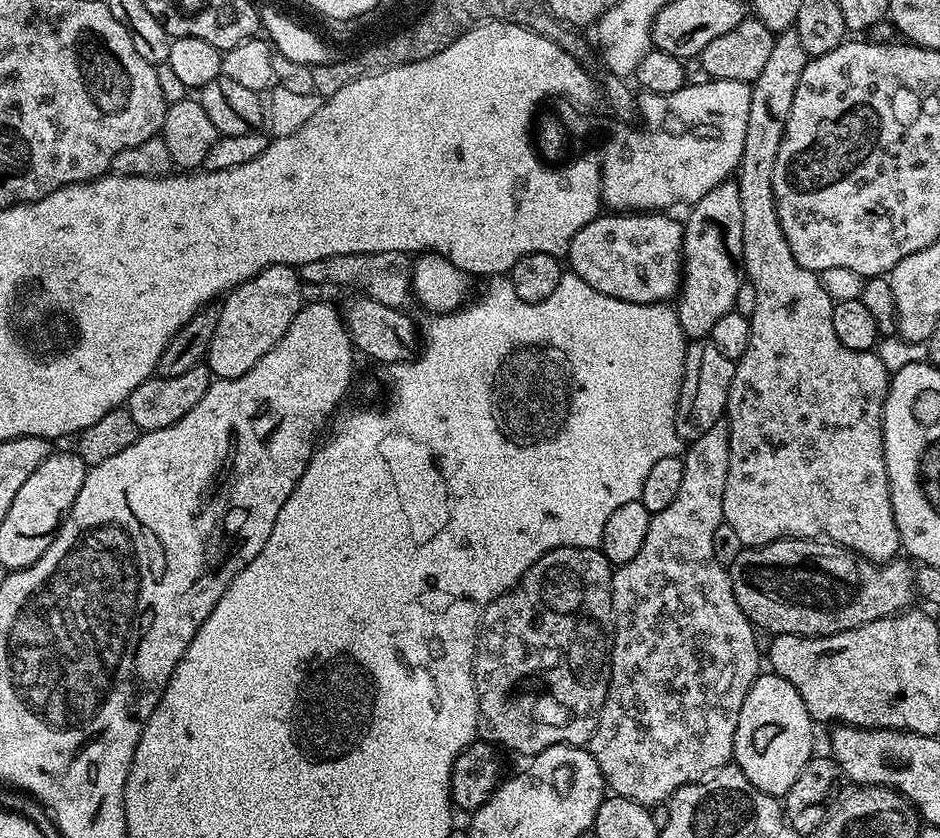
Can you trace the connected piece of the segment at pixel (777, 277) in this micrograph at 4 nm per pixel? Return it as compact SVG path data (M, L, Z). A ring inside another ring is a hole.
M795 30L779 33L774 42L774 50L770 50L770 58L766 62L766 67L750 85L752 90L750 118L746 122L746 138L742 146L742 158L734 179L737 186L740 187L740 197L742 198L742 254L744 255L742 272L754 286L756 307L754 307L754 312L749 319L749 341L746 343L745 352L741 354L739 360L735 361L736 369L734 370L734 378L730 382L730 394L728 395L726 423L730 433L730 462L726 470L726 490L722 498L723 523L729 524L734 530L734 534L738 534L738 538L746 546L773 544L775 540L785 538L823 538L825 541L847 548L849 552L873 565L887 564L888 561L897 559L902 548L898 526L894 522L890 482L884 457L884 403L888 397L890 373L875 351L850 350L846 346L842 346L842 342L838 342L838 334L834 334L834 322L832 321L834 301L830 298L830 294L826 294L817 273L798 266L798 262L790 250L790 242L786 242L786 234L782 230L780 219L776 213L776 199L772 185L774 162L778 158L778 146L784 137L784 127L790 118L790 106L794 102L794 90L798 86L798 78L802 78L802 70L808 65L809 59L809 54L802 48L801 39L798 38Z

